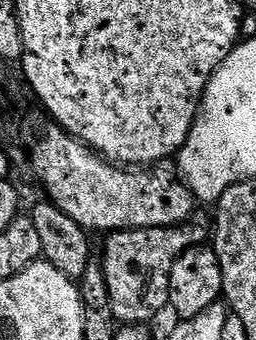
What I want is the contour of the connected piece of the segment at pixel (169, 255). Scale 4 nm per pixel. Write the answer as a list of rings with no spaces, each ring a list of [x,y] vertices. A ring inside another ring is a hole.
[[[188,221],[177,227],[136,227],[130,231],[117,231],[106,236],[101,266],[109,289],[111,308],[120,324],[150,324],[154,315],[168,310],[169,273],[171,267],[190,247],[206,244],[209,227]]]

